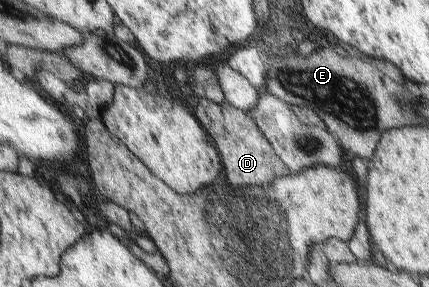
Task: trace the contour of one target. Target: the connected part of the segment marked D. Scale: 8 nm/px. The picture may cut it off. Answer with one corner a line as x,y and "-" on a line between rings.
200,97
194,114
203,123
204,130
212,135
213,141
218,143
220,158
224,163
224,177
232,186
251,184
268,188
276,177
290,175
289,168
276,156
269,142
245,111
238,110
225,100
216,104

